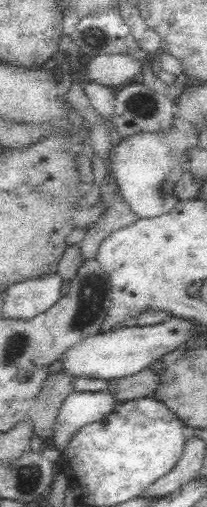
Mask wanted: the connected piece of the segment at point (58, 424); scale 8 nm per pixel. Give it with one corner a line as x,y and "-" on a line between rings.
107,389
68,393
54,419
52,446
64,454
80,430
87,424
102,420
112,412
116,403

